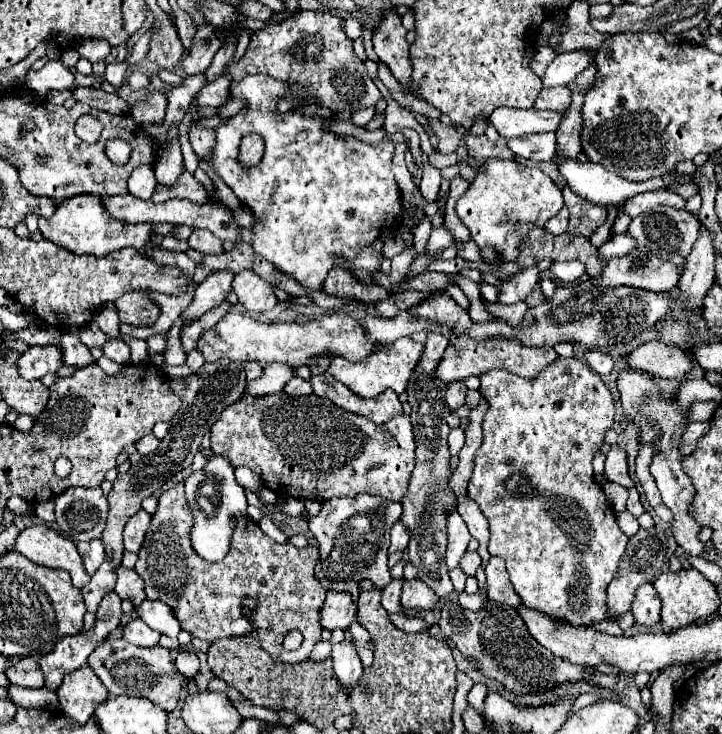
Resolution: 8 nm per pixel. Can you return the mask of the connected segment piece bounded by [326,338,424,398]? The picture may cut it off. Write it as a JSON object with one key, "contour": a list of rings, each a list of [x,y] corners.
{"contour":[[[400,338],[392,344],[384,344],[380,352],[372,352],[372,356],[368,356],[368,360],[360,360],[360,364],[352,364],[350,360],[332,360],[326,376],[328,376],[328,382],[340,380],[362,398],[374,398],[386,388],[392,388],[396,394],[400,394],[406,390],[412,368],[416,368],[422,354],[424,354],[424,344],[414,342],[412,338]]]}

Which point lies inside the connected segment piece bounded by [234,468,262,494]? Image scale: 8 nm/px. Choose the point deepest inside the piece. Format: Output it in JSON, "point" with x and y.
{"point":[248,479]}

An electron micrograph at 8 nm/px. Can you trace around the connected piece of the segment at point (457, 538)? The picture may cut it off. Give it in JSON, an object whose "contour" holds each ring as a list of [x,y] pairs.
{"contour":[[[456,508],[448,514],[448,550],[446,550],[446,562],[452,568],[458,568],[462,556],[468,550],[468,542],[472,540],[464,520],[456,512]]]}

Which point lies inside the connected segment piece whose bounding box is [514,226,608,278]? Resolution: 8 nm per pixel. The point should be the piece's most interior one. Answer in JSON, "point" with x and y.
{"point":[539,245]}

